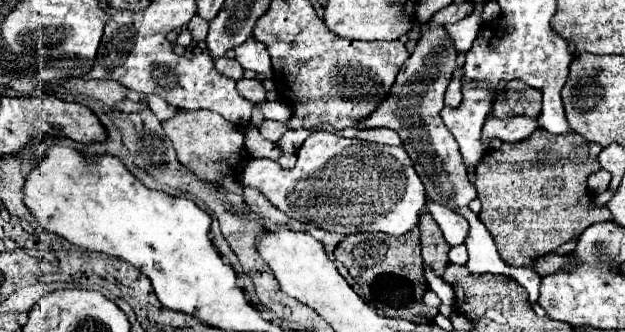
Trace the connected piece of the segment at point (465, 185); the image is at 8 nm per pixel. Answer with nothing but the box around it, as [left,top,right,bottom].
[356,24,476,208]

